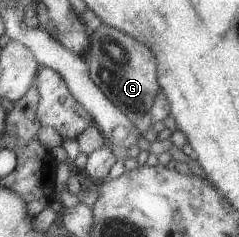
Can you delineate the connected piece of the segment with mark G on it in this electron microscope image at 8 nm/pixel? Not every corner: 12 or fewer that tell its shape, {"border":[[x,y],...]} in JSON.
{"border":[[103,23],[89,32],[91,82],[142,135],[157,92],[153,54]]}

